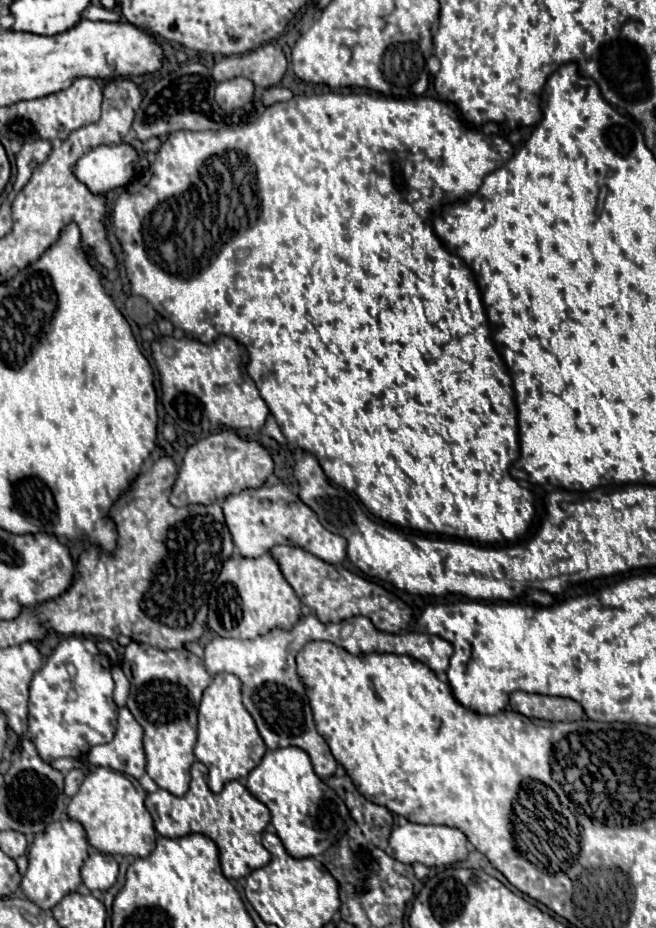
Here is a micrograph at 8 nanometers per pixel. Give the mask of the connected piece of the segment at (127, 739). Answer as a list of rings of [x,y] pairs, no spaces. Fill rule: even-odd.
[[[124,706],[118,714],[118,728],[108,744],[92,746],[88,752],[88,764],[108,766],[122,774],[140,778],[146,772],[146,754],[142,748],[142,726],[134,720],[130,710]]]

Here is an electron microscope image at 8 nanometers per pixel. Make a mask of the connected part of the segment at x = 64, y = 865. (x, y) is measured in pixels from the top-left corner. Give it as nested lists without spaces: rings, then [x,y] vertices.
[[[64,818],[64,820],[58,820],[56,824],[48,824],[48,828],[34,838],[28,850],[28,870],[20,884],[26,898],[36,902],[42,910],[50,910],[68,892],[76,892],[78,886],[82,884],[80,866],[88,858],[88,850],[90,850],[90,844],[86,840],[84,826],[78,820]]]

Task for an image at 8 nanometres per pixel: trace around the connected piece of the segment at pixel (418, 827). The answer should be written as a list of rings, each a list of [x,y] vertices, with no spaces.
[[[404,822],[402,826],[396,826],[390,834],[390,850],[392,856],[404,864],[426,864],[426,866],[450,866],[456,862],[466,860],[468,856],[468,838],[462,830],[450,828],[450,826],[436,826],[436,824],[414,824]]]

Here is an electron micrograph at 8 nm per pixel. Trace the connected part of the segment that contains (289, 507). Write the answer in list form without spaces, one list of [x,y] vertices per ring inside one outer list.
[[[282,482],[272,486],[264,484],[256,490],[246,488],[238,494],[226,496],[222,502],[222,510],[226,516],[226,526],[232,534],[232,540],[240,556],[258,558],[276,544],[292,544],[312,552],[314,556],[322,558],[328,564],[340,564],[346,558],[346,540],[342,536],[328,532],[320,524],[316,512],[312,512],[312,508],[308,508]]]

